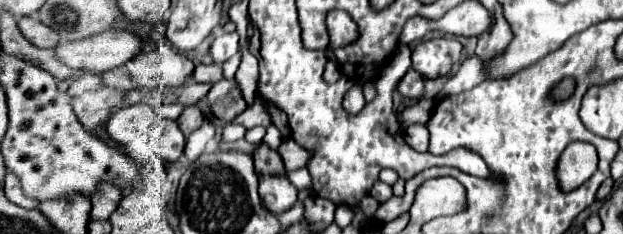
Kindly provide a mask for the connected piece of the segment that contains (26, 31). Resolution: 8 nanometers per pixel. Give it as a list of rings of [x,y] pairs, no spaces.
[[[22,18],[18,22],[18,28],[22,36],[36,48],[56,48],[60,44],[58,32],[50,30],[48,26],[42,26],[42,22],[38,22],[36,18]]]

